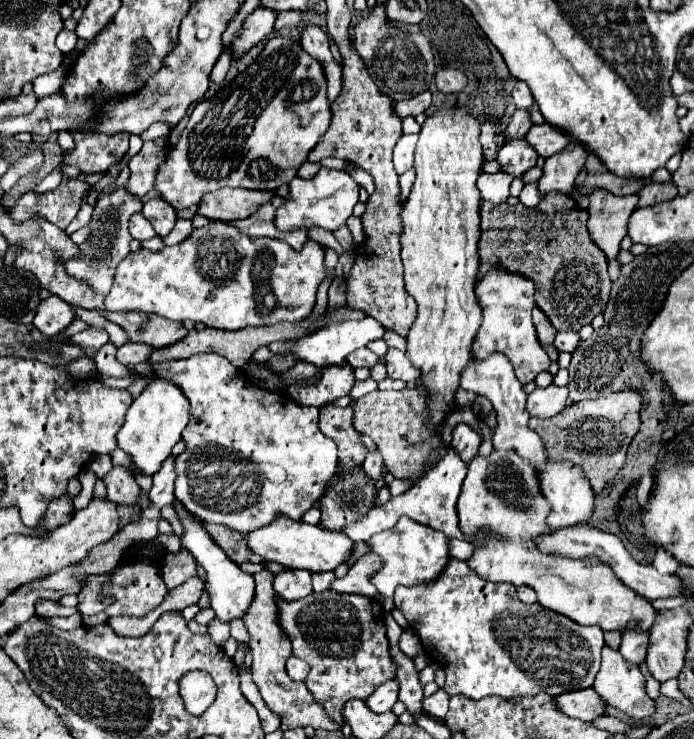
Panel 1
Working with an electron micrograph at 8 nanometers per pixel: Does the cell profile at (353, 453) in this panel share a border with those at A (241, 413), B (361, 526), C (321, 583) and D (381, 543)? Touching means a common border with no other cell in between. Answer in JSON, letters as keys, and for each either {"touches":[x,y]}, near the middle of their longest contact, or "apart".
{"A":{"touches":[329,438]},"B":"apart","C":"apart","D":"apart"}

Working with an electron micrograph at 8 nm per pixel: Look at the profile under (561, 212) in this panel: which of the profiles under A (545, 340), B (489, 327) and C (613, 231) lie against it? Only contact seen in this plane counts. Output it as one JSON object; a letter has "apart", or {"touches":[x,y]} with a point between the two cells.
{"A":{"touches":[547,317]},"B":{"touches":[514,272]},"C":{"touches":[593,240]}}

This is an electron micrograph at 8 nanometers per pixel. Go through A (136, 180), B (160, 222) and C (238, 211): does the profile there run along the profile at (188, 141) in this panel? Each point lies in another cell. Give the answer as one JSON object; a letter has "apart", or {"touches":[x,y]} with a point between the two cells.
{"A":{"touches":[159,167]},"B":{"touches":[167,202]},"C":{"touches":[236,187]}}

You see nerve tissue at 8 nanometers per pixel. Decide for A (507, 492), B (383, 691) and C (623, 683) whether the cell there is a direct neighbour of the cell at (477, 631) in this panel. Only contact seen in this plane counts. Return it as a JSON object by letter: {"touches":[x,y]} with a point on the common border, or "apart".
{"A":{"touches":[569,617]},"B":"apart","C":{"touches":[599,667]}}

